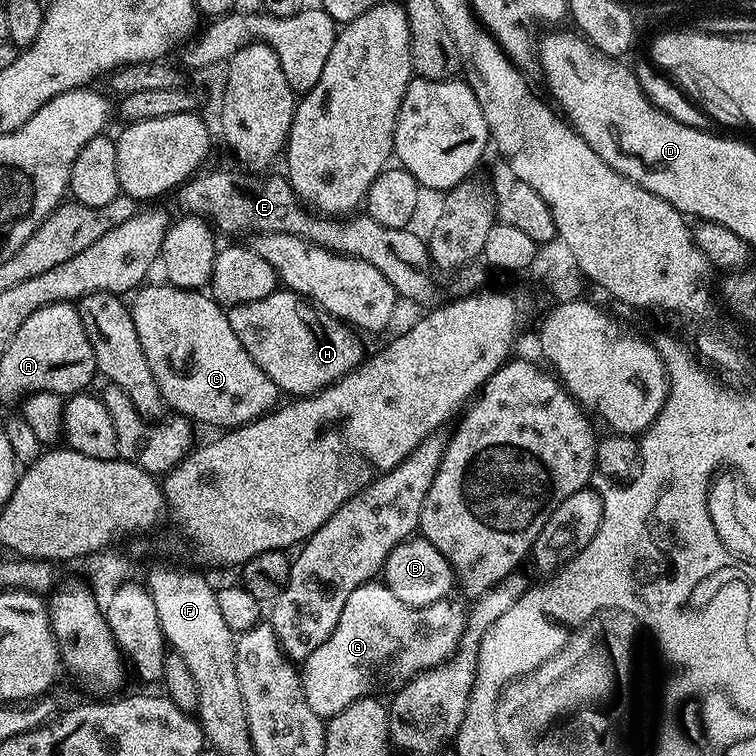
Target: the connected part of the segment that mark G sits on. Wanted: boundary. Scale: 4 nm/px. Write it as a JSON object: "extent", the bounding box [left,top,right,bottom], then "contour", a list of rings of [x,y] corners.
{"extent":[299,581,466,718],"contour":[[[383,581],[363,583],[346,598],[333,633],[299,669],[310,710],[321,718],[334,717],[355,700],[373,695],[379,684],[403,686],[419,672],[445,664],[460,645],[465,619],[466,608],[456,598],[415,608],[396,598]]]}

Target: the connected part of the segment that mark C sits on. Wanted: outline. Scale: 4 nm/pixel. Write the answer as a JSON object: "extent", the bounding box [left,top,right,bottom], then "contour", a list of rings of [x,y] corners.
{"extent":[130,282,281,430],"contour":[[[167,282],[151,284],[141,287],[131,297],[130,307],[134,330],[138,330],[138,342],[142,342],[146,362],[150,362],[150,374],[154,374],[154,382],[158,382],[158,390],[162,390],[165,405],[173,413],[197,425],[213,424],[216,430],[231,430],[268,415],[281,403],[280,387],[270,382],[254,358],[246,354],[242,342],[238,342],[238,334],[230,330],[227,311],[211,295],[191,288],[174,288]]]}

